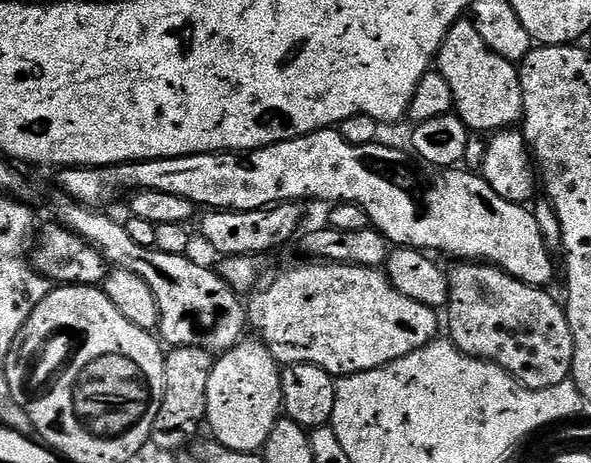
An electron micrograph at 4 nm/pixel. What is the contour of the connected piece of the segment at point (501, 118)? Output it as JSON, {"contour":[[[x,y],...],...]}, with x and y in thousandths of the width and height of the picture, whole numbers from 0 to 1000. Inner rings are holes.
{"contour":[[[795,43],[768,50],[751,80],[736,140],[768,199],[770,244],[799,285],[853,283],[871,274],[887,251],[887,201],[875,136],[849,130],[843,112],[822,104],[822,86],[809,78],[809,60]]]}

